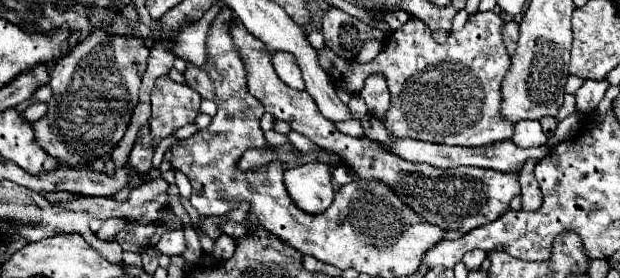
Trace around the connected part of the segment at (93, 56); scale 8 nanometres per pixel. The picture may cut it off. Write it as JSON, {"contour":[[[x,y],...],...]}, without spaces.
{"contour":[[[95,29],[51,69],[53,97],[47,103],[49,109],[33,123],[37,145],[53,159],[65,161],[71,167],[83,167],[109,155],[123,139],[131,121],[147,59],[149,47],[141,39]]]}

